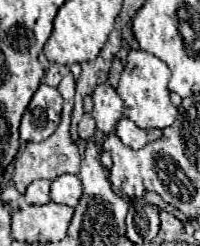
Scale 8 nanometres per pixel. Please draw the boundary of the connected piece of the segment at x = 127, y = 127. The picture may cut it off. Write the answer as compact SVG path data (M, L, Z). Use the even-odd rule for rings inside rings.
M123 117L117 125L117 137L131 149L141 149L151 141L157 141L163 131L161 129L139 129L133 121L129 121L127 117Z

